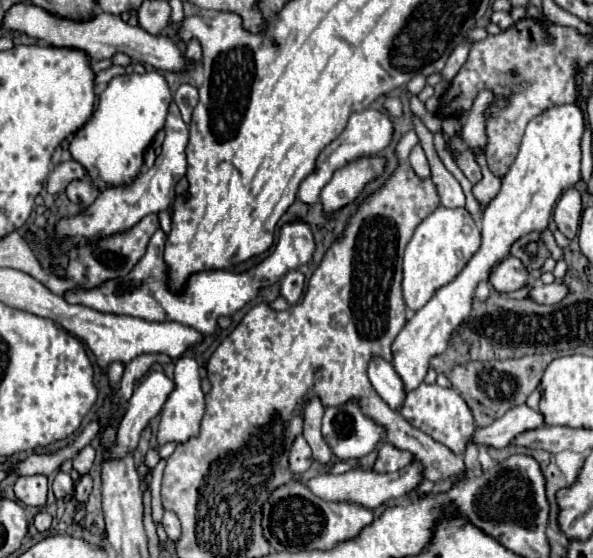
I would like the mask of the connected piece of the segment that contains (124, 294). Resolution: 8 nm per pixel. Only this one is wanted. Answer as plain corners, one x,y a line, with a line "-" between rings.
292,220
280,228
272,254
266,256
256,266
252,266
244,272
202,270
202,272
192,274
180,292
174,292
168,286
168,266
162,258
164,242
166,242
166,234
162,230
158,230
150,238
146,254
132,268
132,272
128,272
128,276
108,280
96,288
72,288
72,290
64,292
64,300
70,304
82,304
82,306
94,308
98,312
126,314
126,316
134,316
134,318
142,318
142,320
150,320
150,322
174,320
184,326
190,326
202,334
212,334
216,330
216,320
220,316
232,316
236,310
240,310
250,300
254,300
262,288
278,282
286,272
296,270
302,264
308,264
316,250
312,228
304,220

